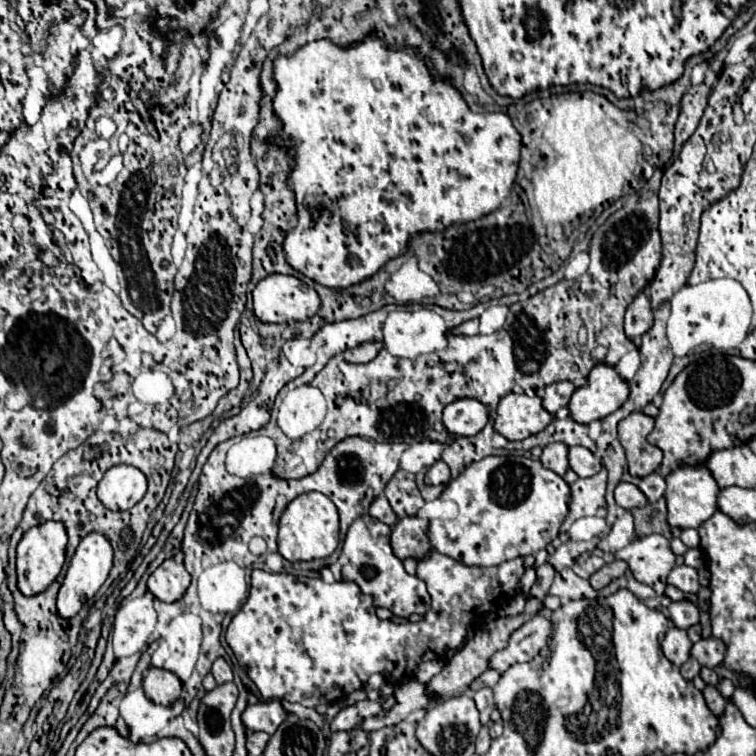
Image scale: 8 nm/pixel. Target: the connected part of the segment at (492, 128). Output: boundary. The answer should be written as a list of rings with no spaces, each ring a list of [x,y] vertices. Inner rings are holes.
[[[368,37],[364,43],[342,49],[326,39],[314,41],[298,49],[292,57],[278,57],[274,61],[274,73],[278,83],[278,93],[274,97],[274,113],[284,123],[282,131],[274,141],[278,143],[282,137],[294,137],[294,141],[308,143],[308,151],[302,151],[302,157],[298,157],[298,167],[290,177],[290,185],[296,191],[296,203],[298,203],[298,225],[294,231],[286,235],[284,251],[288,263],[310,277],[312,281],[324,285],[324,287],[350,287],[354,283],[360,283],[368,277],[372,277],[386,261],[406,251],[408,239],[414,233],[420,231],[444,231],[450,225],[466,223],[480,219],[492,211],[496,211],[502,201],[510,195],[518,163],[520,163],[520,133],[512,125],[510,117],[504,113],[472,113],[472,109],[466,105],[462,95],[452,87],[448,81],[434,81],[432,73],[426,67],[426,61],[420,59],[414,49],[398,47],[388,49],[380,39]],[[306,197],[314,197],[316,205],[306,203]]]

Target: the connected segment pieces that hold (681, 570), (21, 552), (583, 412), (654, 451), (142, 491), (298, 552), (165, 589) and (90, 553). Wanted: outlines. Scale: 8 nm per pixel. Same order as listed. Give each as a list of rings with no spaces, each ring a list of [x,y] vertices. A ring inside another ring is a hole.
[[[688,565],[674,567],[670,571],[670,575],[668,575],[668,583],[674,585],[674,587],[678,587],[684,593],[698,593],[698,589],[700,589],[698,573],[696,573],[696,569],[692,569]]]
[[[46,521],[24,533],[16,549],[16,575],[18,575],[18,589],[22,591],[22,595],[30,597],[46,591],[46,587],[58,577],[66,561],[66,543],[68,543],[66,529],[58,521]]]
[[[598,363],[588,375],[584,387],[576,389],[570,399],[570,415],[578,423],[590,423],[614,413],[628,399],[628,381],[612,365]]]
[[[636,411],[618,423],[618,439],[626,451],[627,469],[632,477],[646,477],[662,463],[662,451],[646,441],[654,419]]]
[[[132,465],[110,467],[98,483],[96,495],[110,511],[130,509],[146,495],[146,477]]]
[[[310,491],[302,493],[288,503],[280,517],[280,531],[278,531],[278,553],[288,561],[312,561],[322,559],[334,553],[338,547],[338,509],[336,505],[322,493]]]
[[[166,559],[148,577],[148,591],[164,603],[178,601],[186,593],[188,585],[190,585],[190,573],[182,563],[176,563],[174,559]]]
[[[100,533],[86,535],[80,541],[74,557],[70,559],[68,569],[66,569],[66,577],[64,577],[62,587],[58,591],[58,615],[62,615],[64,619],[74,617],[82,609],[82,605],[90,597],[94,597],[94,593],[102,587],[102,583],[106,581],[110,569],[112,569],[112,547],[110,547],[110,541],[104,535],[100,535]]]

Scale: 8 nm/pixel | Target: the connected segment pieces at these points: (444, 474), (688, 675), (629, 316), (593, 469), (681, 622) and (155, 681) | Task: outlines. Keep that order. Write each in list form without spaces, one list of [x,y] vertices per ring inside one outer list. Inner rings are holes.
[[[436,461],[436,463],[428,469],[424,481],[426,481],[428,485],[446,485],[450,479],[452,479],[452,477],[450,477],[448,465],[446,465],[444,461]]]
[[[690,657],[682,667],[680,667],[680,675],[684,677],[684,679],[694,679],[696,675],[700,673],[700,663],[694,659],[694,657]]]
[[[638,293],[634,301],[626,309],[626,319],[624,319],[624,329],[626,335],[638,343],[640,337],[652,327],[652,311],[650,311],[650,301],[644,293]]]
[[[570,447],[570,469],[578,477],[592,477],[602,469],[602,461],[586,447]]]
[[[682,599],[682,601],[672,601],[670,603],[670,619],[676,627],[680,629],[688,629],[692,625],[698,623],[698,609],[692,601]]]
[[[152,667],[144,675],[142,687],[144,687],[144,693],[146,693],[146,697],[150,701],[168,707],[168,705],[172,705],[180,697],[182,681],[174,673],[166,671],[166,669]]]

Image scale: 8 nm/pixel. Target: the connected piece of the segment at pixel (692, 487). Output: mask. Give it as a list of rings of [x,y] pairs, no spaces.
[[[700,465],[700,467],[678,467],[676,471],[672,471],[666,477],[666,503],[668,503],[668,523],[672,527],[680,527],[680,529],[696,529],[702,521],[710,519],[710,515],[714,515],[714,511],[718,509],[718,493],[720,487],[716,485],[714,477],[710,475],[710,471]]]

